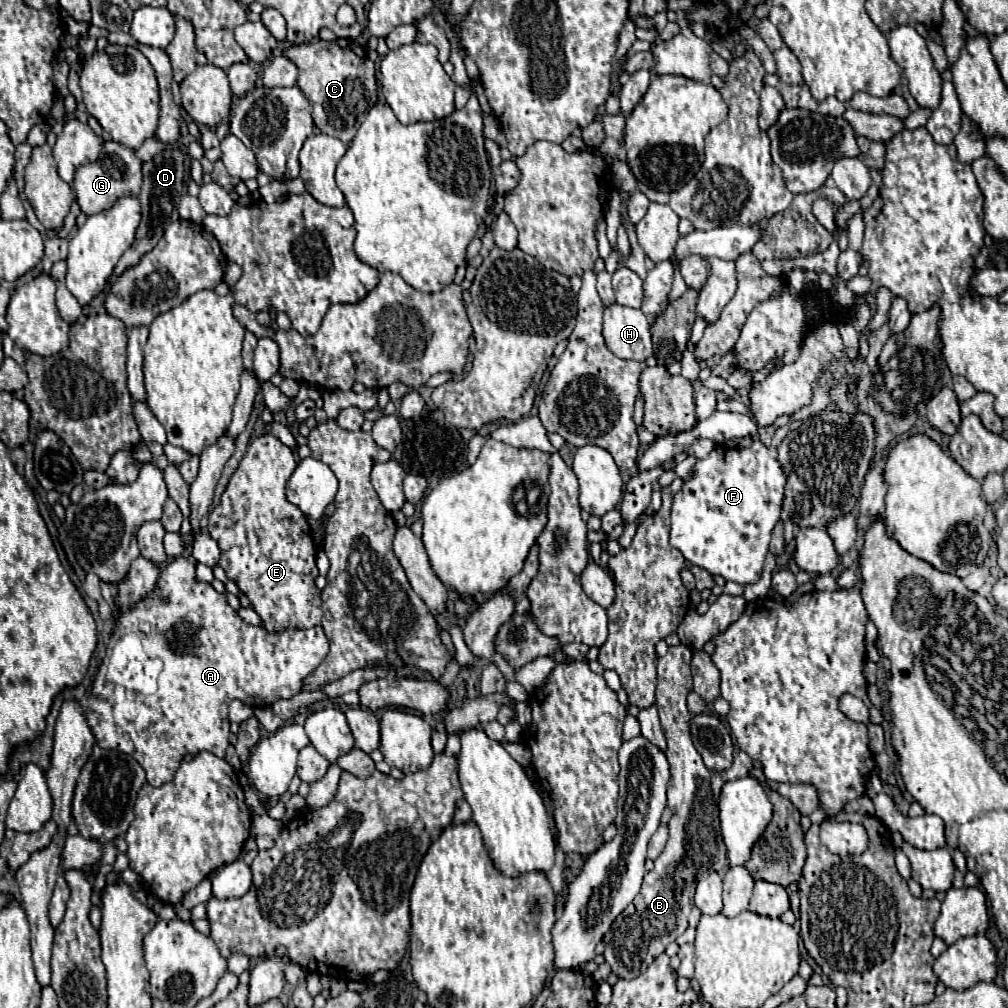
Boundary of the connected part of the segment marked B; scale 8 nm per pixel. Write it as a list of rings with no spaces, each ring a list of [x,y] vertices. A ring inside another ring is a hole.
[[[684,645],[670,647],[668,653],[658,659],[656,705],[668,743],[666,757],[672,773],[668,783],[668,807],[674,815],[668,823],[670,839],[666,849],[654,861],[654,869],[644,875],[642,889],[632,901],[634,913],[626,919],[622,913],[616,919],[616,933],[604,935],[604,959],[618,979],[634,979],[642,975],[652,961],[686,931],[698,879],[726,867],[726,845],[718,831],[718,805],[710,803],[710,795],[716,795],[714,785],[710,783],[710,769],[706,769],[700,753],[694,749],[690,735],[692,713],[686,709],[686,697],[692,691],[690,661],[692,651]],[[700,787],[706,787],[702,795]]]

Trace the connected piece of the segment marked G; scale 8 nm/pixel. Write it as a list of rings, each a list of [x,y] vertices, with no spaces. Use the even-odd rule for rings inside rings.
[[[116,141],[104,143],[102,155],[98,157],[98,161],[78,167],[76,177],[74,177],[78,205],[80,205],[82,213],[86,213],[86,215],[96,215],[100,211],[106,211],[122,197],[130,197],[130,195],[138,197],[140,185],[142,185],[142,161],[134,155],[132,149],[128,149]]]

